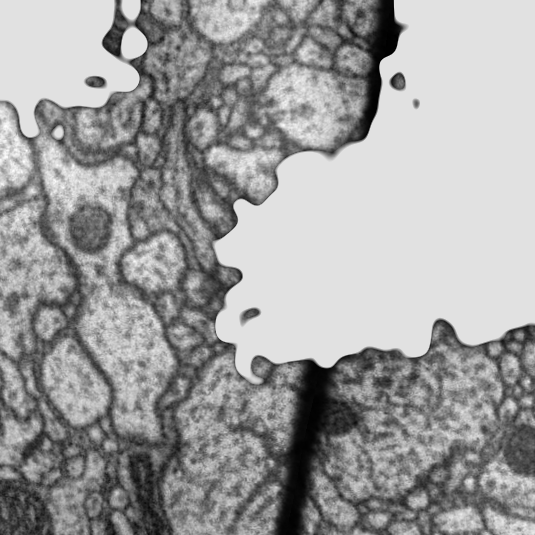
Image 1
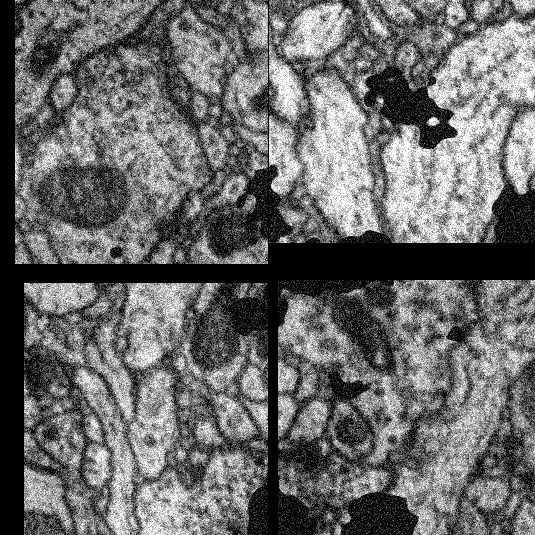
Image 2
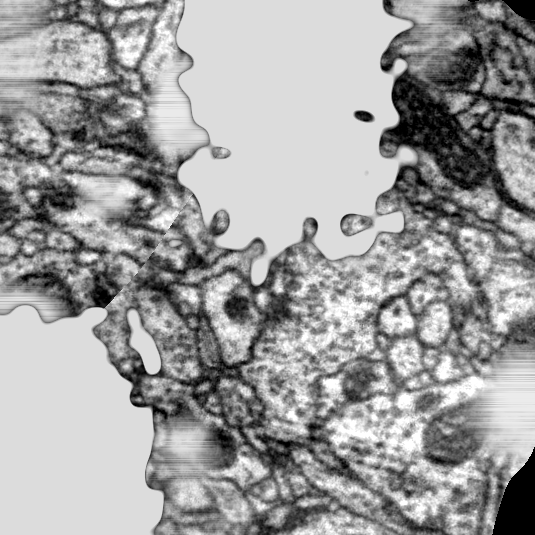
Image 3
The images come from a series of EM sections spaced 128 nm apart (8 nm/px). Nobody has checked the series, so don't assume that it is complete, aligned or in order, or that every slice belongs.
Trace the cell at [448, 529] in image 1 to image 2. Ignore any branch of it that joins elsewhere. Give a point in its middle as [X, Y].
[241, 248]

